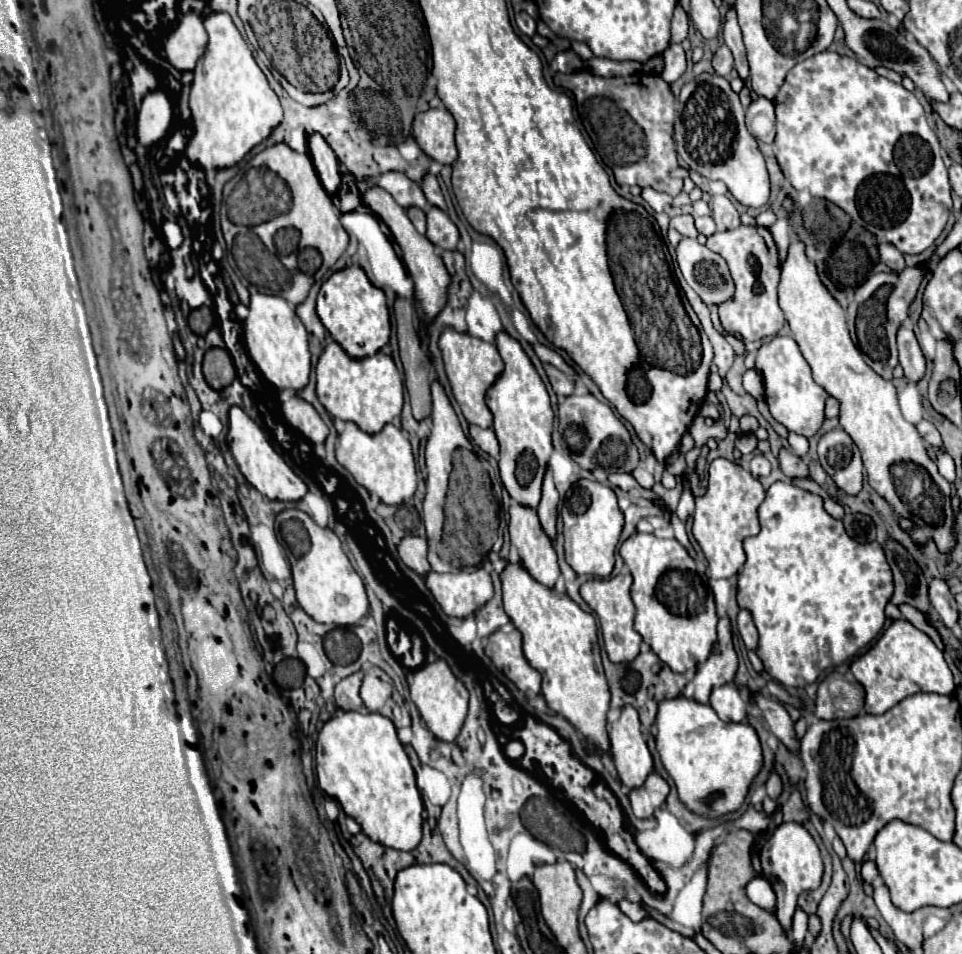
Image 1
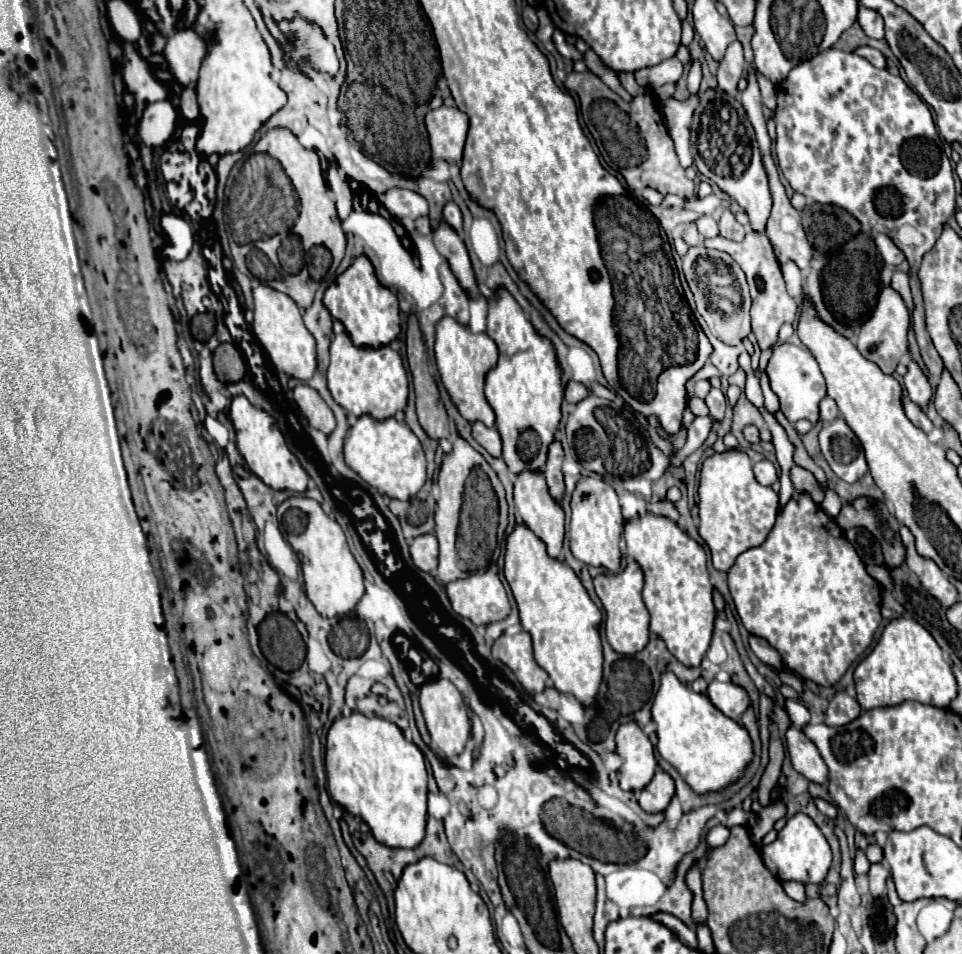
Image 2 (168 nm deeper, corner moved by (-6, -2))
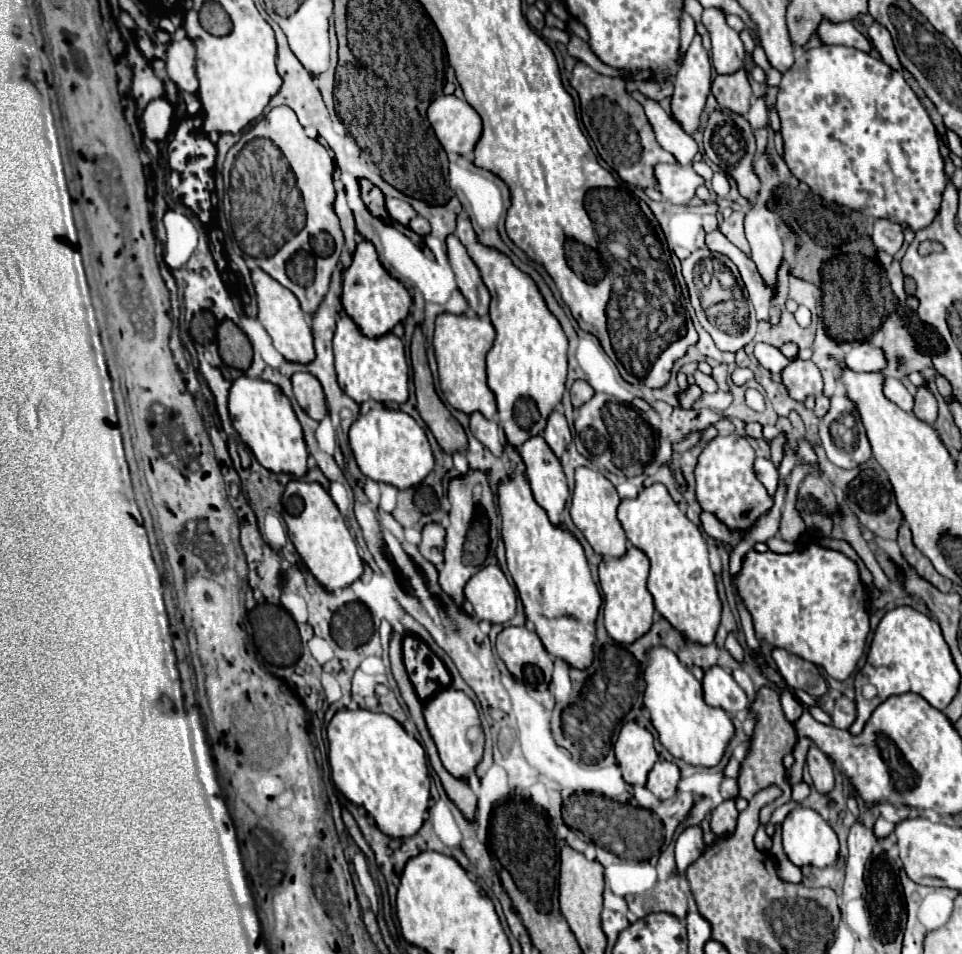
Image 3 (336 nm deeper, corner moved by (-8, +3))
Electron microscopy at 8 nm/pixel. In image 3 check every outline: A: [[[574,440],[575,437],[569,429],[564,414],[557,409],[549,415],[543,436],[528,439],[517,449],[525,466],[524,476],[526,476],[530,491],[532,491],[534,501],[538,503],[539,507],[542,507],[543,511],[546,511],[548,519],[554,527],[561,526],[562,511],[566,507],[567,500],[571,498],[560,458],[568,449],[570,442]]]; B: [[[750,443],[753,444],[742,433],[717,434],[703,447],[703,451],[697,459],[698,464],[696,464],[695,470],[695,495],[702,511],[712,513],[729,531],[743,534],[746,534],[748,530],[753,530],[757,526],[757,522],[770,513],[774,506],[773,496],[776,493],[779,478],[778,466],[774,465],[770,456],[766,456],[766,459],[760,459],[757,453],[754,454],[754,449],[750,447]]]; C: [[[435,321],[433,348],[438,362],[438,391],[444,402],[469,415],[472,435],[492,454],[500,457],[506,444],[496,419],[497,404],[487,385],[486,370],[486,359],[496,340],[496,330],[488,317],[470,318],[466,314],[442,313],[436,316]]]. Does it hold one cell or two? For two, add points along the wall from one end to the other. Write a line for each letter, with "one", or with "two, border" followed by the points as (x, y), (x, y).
A: two, border (543, 436), (546, 445), (559, 460)
B: two, border (757, 456), (753, 462), (753, 470), (759, 482), (772, 496)
C: two, border (469, 415), (474, 411), (479, 411), (487, 418), (495, 419)

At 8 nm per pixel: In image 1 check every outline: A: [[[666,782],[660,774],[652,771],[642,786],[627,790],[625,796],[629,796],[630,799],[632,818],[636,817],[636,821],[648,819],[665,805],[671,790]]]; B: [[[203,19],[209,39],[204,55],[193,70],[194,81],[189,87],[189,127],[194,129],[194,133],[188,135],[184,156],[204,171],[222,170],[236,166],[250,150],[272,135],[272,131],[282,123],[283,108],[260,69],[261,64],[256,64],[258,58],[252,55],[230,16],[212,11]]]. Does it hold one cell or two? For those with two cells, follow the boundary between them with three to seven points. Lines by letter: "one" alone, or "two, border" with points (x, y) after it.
A: one
B: one

